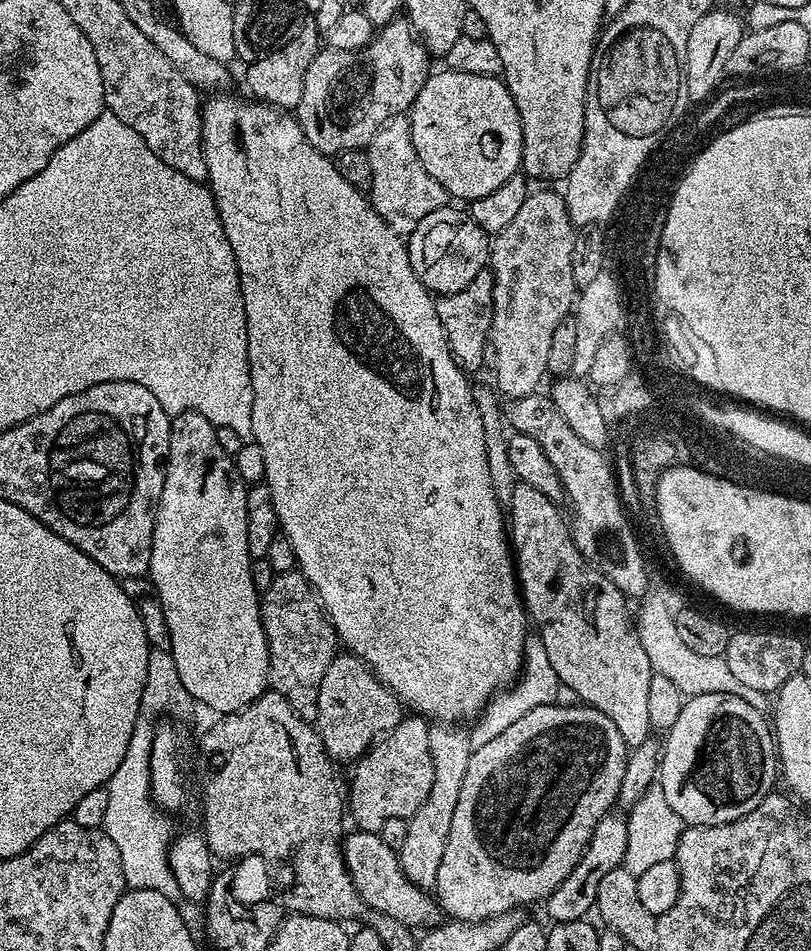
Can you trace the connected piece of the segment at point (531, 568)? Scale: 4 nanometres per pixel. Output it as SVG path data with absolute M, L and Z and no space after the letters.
M521 482L517 483L514 494L512 495L512 497L510 498L510 502L506 506L507 515L510 517L510 540L514 547L514 559L517 565L520 589L525 598L526 611L530 617L531 623L534 625L535 631L538 633L538 637L540 638L541 642L545 644L547 657L550 658L550 663L552 666L554 666L554 671L560 679L561 685L563 685L563 687L567 689L567 691L569 688L569 690L572 691L574 695L576 695L573 697L575 697L577 701L583 702L585 704L591 704L592 707L597 708L598 710L602 710L602 714L606 714L610 719L612 719L612 721L614 722L614 726L618 726L618 730L622 733L622 735L624 735L624 741L627 742L629 749L634 749L637 748L638 745L642 742L646 742L648 739L650 739L650 733L653 731L652 727L650 726L650 706L647 705L647 702L650 699L650 678L652 677L652 675L654 675L652 667L650 666L650 658L646 654L646 650L642 650L642 642L640 641L640 639L638 638L638 634L636 633L634 620L633 617L630 615L630 608L628 612L629 601L626 599L624 593L618 590L618 586L614 586L614 582L610 582L610 578L608 576L604 575L603 572L593 568L592 565L589 564L587 560L585 560L584 555L581 554L581 552L578 550L578 546L574 542L569 521L566 519L566 516L563 516L563 514L560 513L558 509L556 509L556 507L558 507L557 501L552 500L546 494L542 494L542 490L532 488L529 484L523 484Z

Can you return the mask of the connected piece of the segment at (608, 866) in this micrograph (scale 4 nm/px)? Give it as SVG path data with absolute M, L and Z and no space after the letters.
M609 814L601 818L598 826L594 826L592 840L588 843L587 850L582 858L570 870L570 874L564 881L548 895L546 907L548 907L549 921L574 922L585 919L596 906L598 898L598 882L602 882L603 876L610 874L612 868L623 865L626 854L626 836L628 834L628 822L623 815Z

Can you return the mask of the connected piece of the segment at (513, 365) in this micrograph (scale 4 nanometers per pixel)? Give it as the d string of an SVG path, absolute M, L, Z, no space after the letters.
M529 191L514 222L495 233L490 244L492 335L490 356L496 359L494 388L509 401L533 395L549 375L546 358L558 322L573 311L578 289L574 282L577 229L559 191Z

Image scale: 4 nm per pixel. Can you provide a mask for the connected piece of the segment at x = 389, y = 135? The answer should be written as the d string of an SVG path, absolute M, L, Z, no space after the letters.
M407 115L386 118L386 122L378 126L374 138L370 138L366 151L370 158L372 175L372 209L379 214L382 222L386 222L386 226L390 226L390 230L411 234L418 222L426 218L426 214L434 214L434 210L449 203L448 191L438 182L434 182L430 174L426 174L426 166L422 166L414 150L412 122Z

